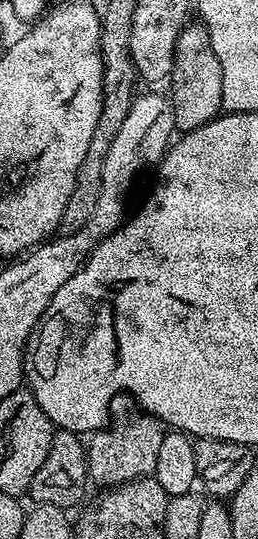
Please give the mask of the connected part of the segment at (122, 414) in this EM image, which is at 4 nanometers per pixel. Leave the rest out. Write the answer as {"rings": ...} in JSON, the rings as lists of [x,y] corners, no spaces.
{"rings":[[[118,392],[108,405],[108,421],[105,427],[93,431],[86,442],[89,479],[94,484],[96,482],[104,486],[102,488],[111,488],[153,475],[165,433],[165,425],[160,419],[139,411],[126,394]]]}

